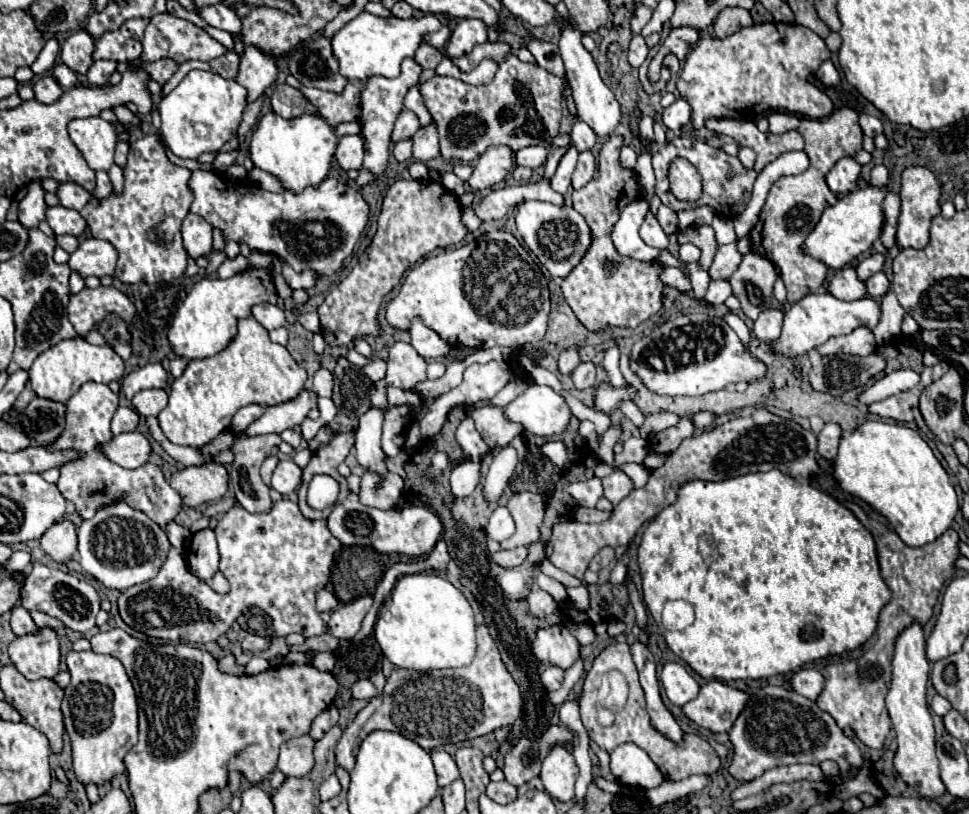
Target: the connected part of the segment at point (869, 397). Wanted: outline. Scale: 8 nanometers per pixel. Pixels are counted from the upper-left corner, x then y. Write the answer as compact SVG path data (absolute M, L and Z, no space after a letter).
M896 370L896 372L888 374L888 376L884 376L882 380L878 380L874 386L866 388L858 396L858 402L870 406L870 404L880 402L880 400L884 400L888 396L894 396L894 394L900 394L904 390L910 390L918 382L920 382L920 374L916 374L914 370Z

